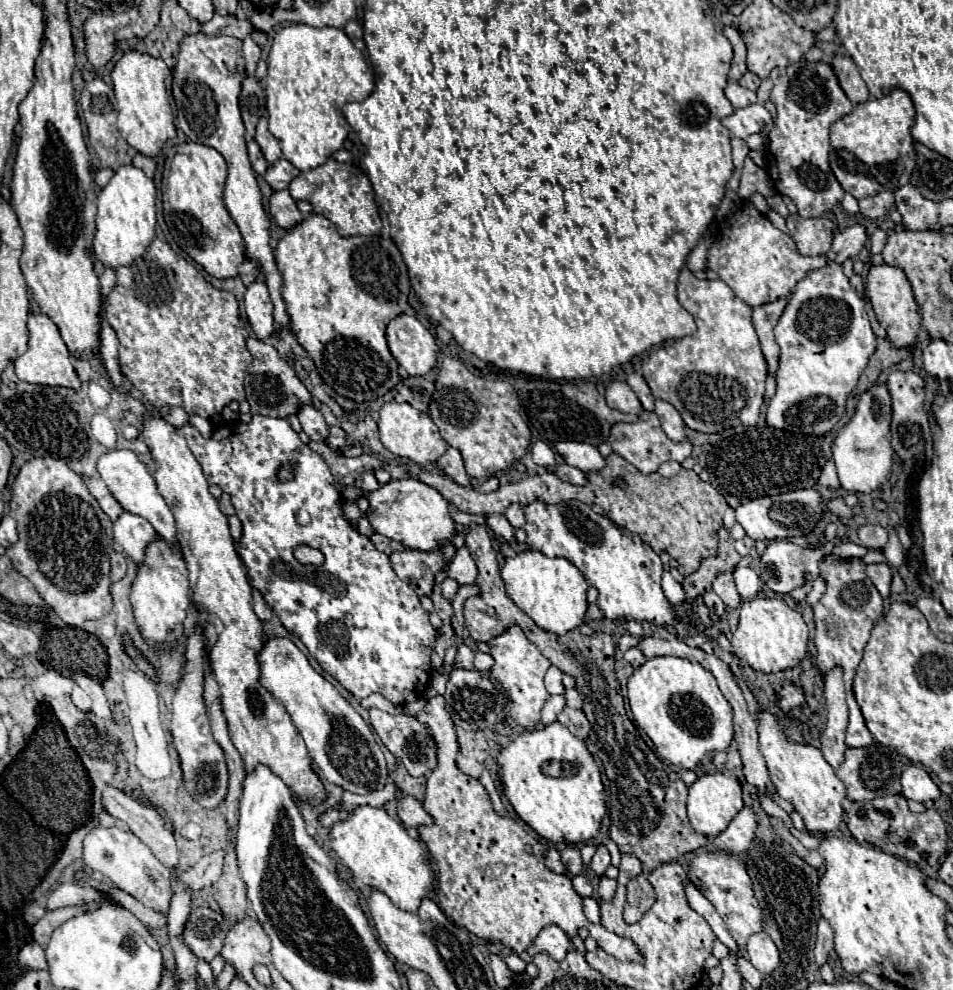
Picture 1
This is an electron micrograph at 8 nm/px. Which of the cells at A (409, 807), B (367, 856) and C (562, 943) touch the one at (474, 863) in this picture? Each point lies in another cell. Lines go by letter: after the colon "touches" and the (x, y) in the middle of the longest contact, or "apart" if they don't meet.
A: touches (428, 814)
B: touches (431, 861)
C: touches (543, 928)

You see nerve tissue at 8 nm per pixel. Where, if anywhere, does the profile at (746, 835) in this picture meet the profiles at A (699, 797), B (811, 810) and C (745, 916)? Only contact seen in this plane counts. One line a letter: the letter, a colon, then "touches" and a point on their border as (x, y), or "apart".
A: touches (729, 822)
B: apart
C: touches (726, 850)

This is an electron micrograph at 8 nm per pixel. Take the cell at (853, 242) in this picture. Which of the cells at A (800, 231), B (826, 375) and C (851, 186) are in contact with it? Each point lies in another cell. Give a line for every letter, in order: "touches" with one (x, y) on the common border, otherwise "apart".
A: touches (831, 243)
B: touches (834, 261)
C: apart

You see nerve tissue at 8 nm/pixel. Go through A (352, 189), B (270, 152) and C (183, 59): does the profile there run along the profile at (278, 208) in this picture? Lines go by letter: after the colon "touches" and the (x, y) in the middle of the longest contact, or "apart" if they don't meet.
A: touches (291, 196)
B: apart
C: touches (269, 216)

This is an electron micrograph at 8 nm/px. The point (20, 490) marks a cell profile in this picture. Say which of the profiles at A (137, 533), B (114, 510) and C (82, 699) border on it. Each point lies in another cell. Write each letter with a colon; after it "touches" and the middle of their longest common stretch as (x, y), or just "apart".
A: touches (112, 531)
B: touches (104, 512)
C: apart

